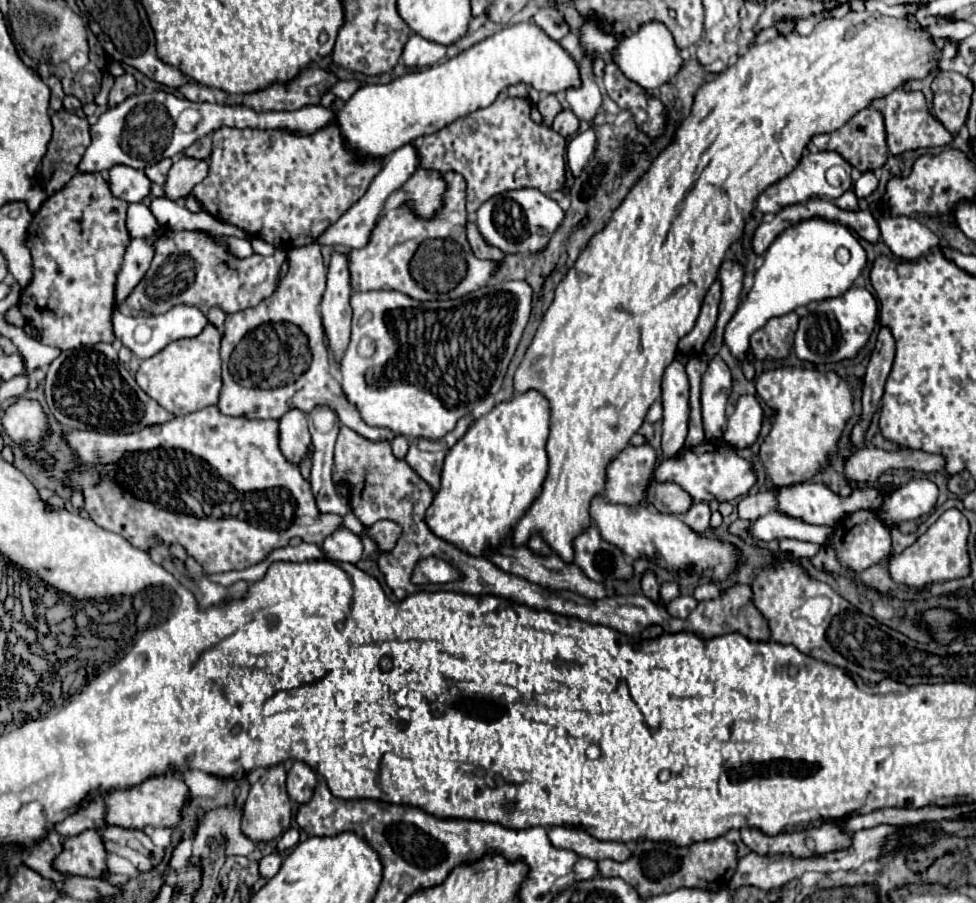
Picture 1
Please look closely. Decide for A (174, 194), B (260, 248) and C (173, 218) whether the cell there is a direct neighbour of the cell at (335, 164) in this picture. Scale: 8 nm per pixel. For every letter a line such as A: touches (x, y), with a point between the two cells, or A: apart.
A: touches (202, 179)
B: touches (265, 241)
C: touches (227, 222)

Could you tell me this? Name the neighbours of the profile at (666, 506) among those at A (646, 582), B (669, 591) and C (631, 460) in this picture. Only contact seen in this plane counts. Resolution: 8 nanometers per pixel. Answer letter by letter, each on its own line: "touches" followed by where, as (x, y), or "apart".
A: apart
B: apart
C: touches (646, 488)

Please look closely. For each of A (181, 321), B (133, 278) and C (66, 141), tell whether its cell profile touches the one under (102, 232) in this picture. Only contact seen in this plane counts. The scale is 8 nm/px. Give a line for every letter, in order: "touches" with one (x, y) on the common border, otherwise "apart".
A: touches (111, 324)
B: touches (118, 272)
C: touches (63, 187)

